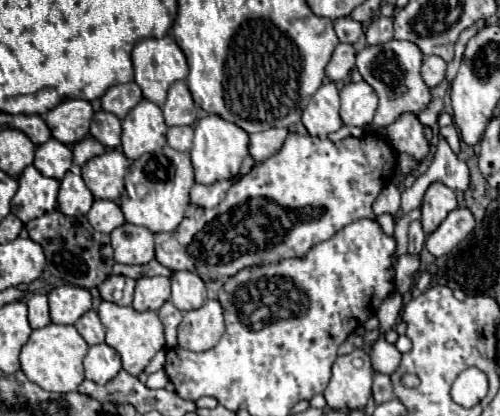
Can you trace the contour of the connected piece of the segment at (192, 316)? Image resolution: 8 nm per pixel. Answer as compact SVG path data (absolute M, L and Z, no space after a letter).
M209 299L203 307L183 313L179 327L179 347L189 351L213 349L225 331L223 309L217 299Z

